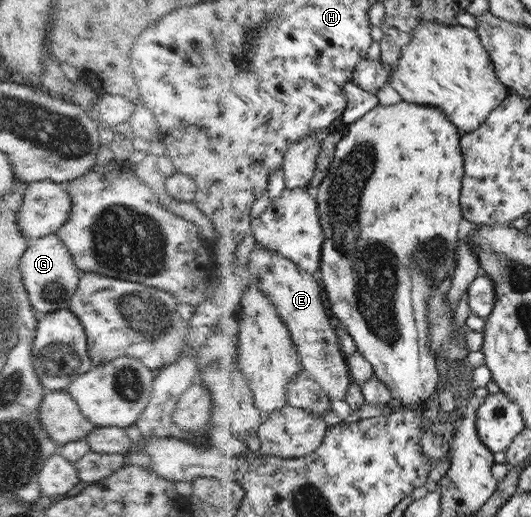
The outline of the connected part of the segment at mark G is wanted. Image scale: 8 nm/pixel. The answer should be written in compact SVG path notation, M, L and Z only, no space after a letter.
M56 232L33 239L24 250L19 261L24 288L36 316L62 311L70 307L72 295L78 289L82 273L74 263L73 257Z

